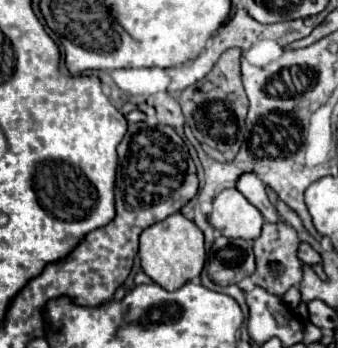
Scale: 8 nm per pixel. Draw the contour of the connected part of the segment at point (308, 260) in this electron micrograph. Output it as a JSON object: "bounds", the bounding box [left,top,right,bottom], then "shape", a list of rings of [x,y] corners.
{"bounds":[299,242,321,264],"shape":[[[305,242],[299,244],[299,258],[301,258],[303,264],[317,264],[317,262],[321,262],[321,256]]]}

